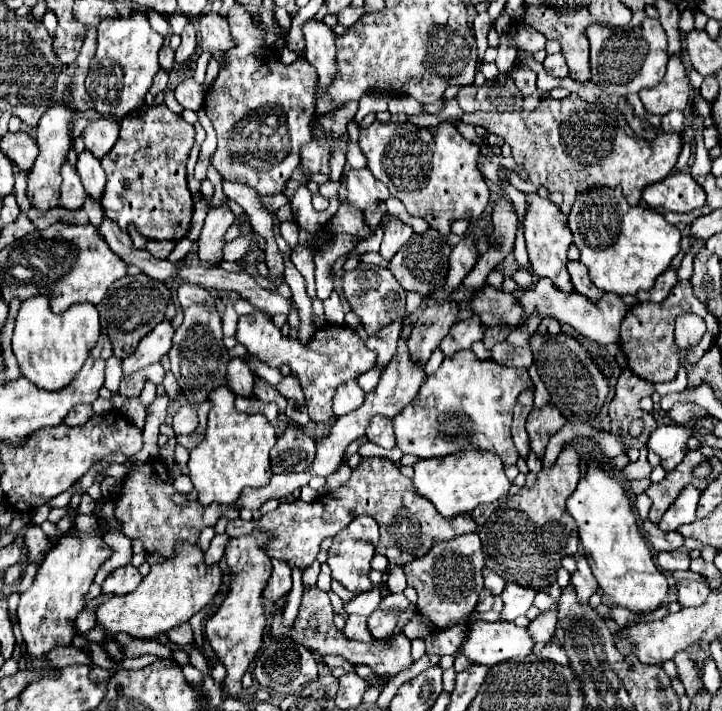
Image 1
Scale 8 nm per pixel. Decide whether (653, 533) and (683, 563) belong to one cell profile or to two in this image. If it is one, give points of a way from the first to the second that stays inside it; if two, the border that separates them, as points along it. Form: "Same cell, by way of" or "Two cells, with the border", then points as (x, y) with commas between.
Two cells, with the border (655, 553), (664, 551), (675, 551), (681, 549), (684, 546)

